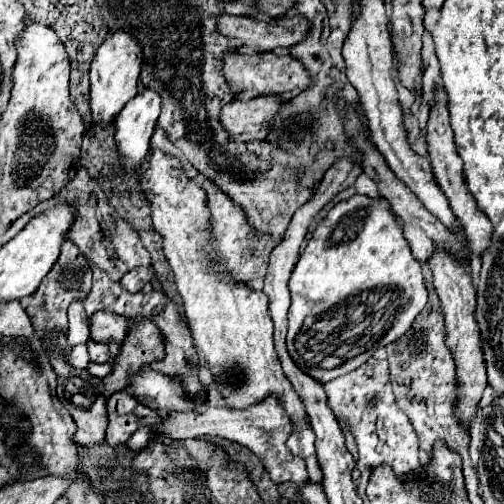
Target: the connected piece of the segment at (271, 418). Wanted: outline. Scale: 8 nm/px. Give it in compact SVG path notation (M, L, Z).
M270 397L270 401L262 401L262 405L254 405L246 411L226 409L226 407L204 407L200 413L164 413L166 417L166 433L170 433L174 439L186 439L186 437L204 437L204 435L218 435L226 437L230 441L236 441L248 449L252 449L262 461L266 471L270 473L274 483L304 483L308 479L304 459L294 457L286 449L286 437L290 435L290 421L286 413L282 413L282 407L278 405L278 397Z

